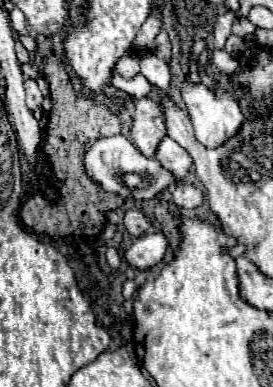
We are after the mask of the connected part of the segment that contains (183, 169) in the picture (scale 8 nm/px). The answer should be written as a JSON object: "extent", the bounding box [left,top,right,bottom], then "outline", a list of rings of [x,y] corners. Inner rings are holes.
{"extent":[154,138,192,182],"outline":[[[164,138],[156,150],[156,156],[154,156],[168,172],[172,172],[172,176],[176,178],[176,182],[180,182],[182,178],[188,176],[190,172],[190,166],[192,166],[192,160],[190,160],[190,154],[180,146],[176,144],[172,138]]]}

